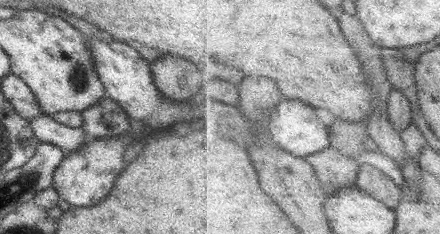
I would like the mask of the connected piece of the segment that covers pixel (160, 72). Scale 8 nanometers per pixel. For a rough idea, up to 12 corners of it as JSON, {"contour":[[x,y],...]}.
{"contour":[[162,55],[151,62],[155,86],[168,100],[197,99],[217,80],[194,61]]}

